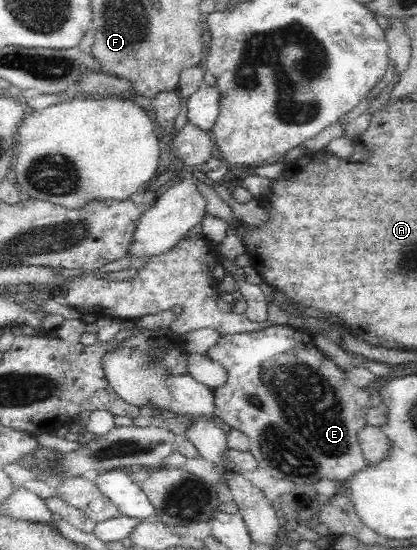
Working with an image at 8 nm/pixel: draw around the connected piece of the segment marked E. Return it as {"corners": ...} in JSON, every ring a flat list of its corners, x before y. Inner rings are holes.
{"corners":[[276,325,262,329,261,331,222,335,218,343,208,349,207,357,210,357,212,361,222,365,226,374,228,374,226,383,212,390,213,414,222,419,222,421,225,421,230,427,239,429,248,436,250,445,249,451,250,454,254,456,254,460,256,460,256,464,258,464,257,467,262,467,266,473,270,473,270,475,276,477,276,479,286,478,297,485,304,484,312,486,313,483,320,481,320,479,328,479,328,481,335,481,339,484,344,481,344,479,351,478,355,473,358,473,358,471,370,466,370,462,366,460,363,448,360,446,358,431,364,429,367,425,366,415,367,410,370,408,370,405,372,405,372,395,370,395,370,391,352,385,347,379,347,373,341,371,326,354,320,352,315,347,313,338,306,334,306,331,291,328,290,326]]}

